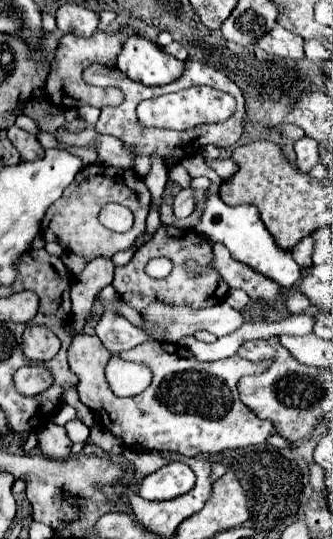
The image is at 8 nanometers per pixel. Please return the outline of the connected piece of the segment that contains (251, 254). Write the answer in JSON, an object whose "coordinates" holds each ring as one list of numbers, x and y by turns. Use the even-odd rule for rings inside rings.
{"coordinates":[[210,195,204,209,202,209,200,223,194,229,198,233,202,233,202,237,208,239,210,243,222,243,236,261,252,267,254,271,266,275,268,279,280,283,282,287,292,287,300,279,300,267,292,259,290,251,282,251,274,243,272,235,266,231,264,223,260,221,258,211,250,205,230,207,218,195]]}

